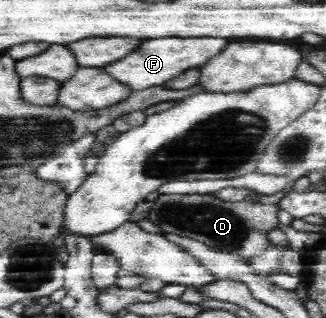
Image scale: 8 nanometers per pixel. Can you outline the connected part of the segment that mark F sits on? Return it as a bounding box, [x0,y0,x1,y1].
[103,36,233,91]

